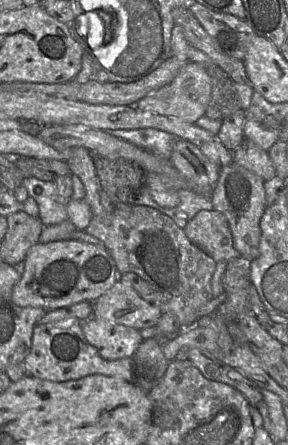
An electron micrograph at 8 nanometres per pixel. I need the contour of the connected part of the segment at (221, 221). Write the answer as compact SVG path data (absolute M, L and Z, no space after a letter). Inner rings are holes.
M216 210L199 211L183 228L188 239L216 262L229 261L240 256L233 243L232 232L226 217Z

